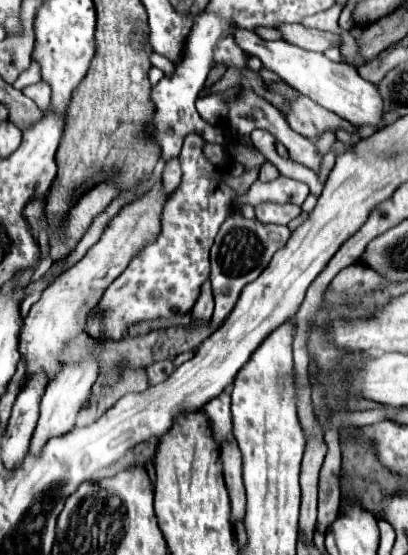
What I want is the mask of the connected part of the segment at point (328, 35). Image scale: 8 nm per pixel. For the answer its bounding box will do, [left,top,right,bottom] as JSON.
[278,24,340,52]

